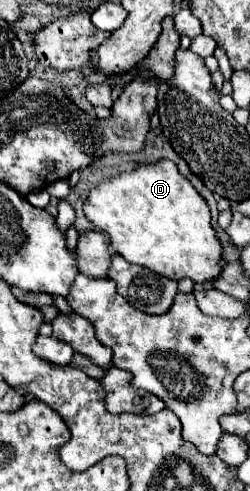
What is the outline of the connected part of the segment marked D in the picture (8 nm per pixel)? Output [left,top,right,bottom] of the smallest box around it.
[84,160,222,284]

